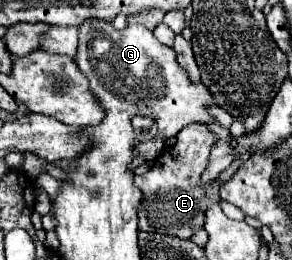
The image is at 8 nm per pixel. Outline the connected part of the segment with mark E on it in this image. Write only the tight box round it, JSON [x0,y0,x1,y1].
[134,125,218,239]

